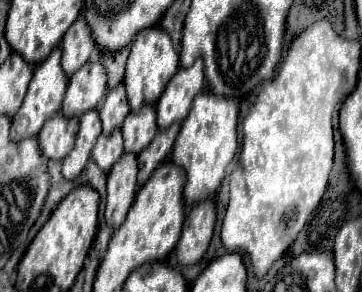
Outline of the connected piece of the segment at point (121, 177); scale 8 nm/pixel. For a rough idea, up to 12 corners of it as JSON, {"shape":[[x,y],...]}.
{"shape":[[136,154],[108,172],[106,222],[118,228],[138,192]]}

